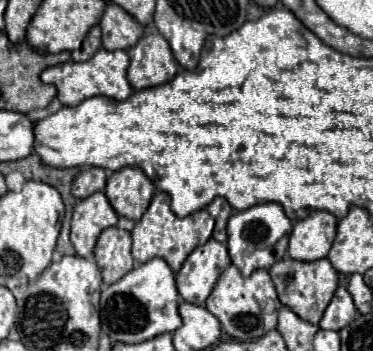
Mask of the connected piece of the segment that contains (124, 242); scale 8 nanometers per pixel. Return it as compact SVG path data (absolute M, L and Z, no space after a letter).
M121 228L103 230L95 246L95 260L105 284L123 278L135 264L131 256L131 234Z

